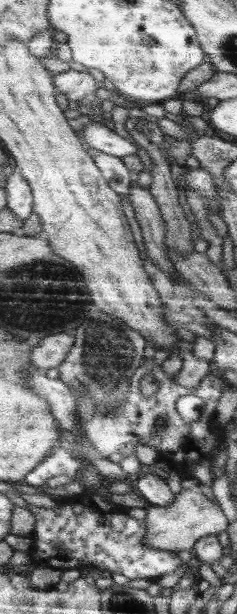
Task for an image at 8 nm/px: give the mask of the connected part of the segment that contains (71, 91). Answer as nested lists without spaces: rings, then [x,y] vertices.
[[[70,71],[62,72],[55,76],[56,87],[59,93],[63,93],[69,100],[82,102],[87,95],[95,94],[101,83],[98,83],[88,71]]]

